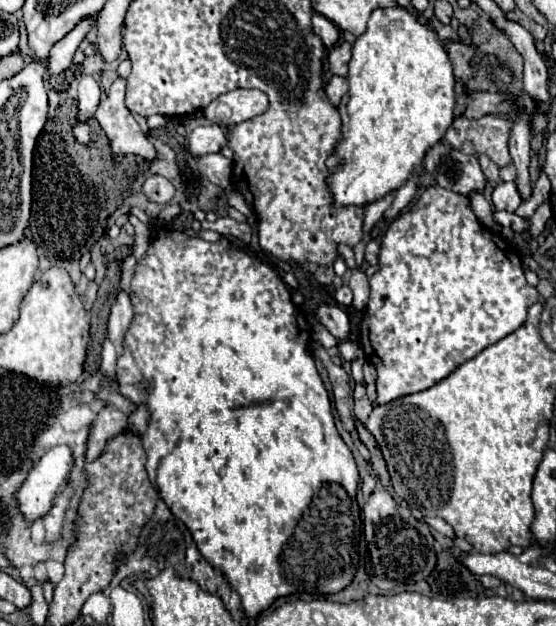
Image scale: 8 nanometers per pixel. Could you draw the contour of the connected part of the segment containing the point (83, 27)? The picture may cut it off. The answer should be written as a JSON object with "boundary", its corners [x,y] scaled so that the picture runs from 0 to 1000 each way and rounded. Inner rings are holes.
{"boundary":[[[153,29],[149,35],[142,35],[121,58],[113,58],[88,83],[88,93],[81,99],[81,112],[85,118],[99,121],[99,118],[110,118],[117,115],[124,105],[128,105],[128,93],[138,80],[138,73],[146,70],[146,64],[153,61],[153,54],[160,51],[160,45],[167,42],[171,35],[164,29]]]}

